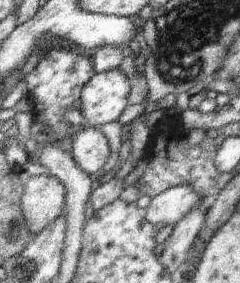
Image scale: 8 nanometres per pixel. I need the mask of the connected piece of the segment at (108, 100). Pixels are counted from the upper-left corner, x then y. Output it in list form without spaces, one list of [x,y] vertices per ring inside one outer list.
[[[117,68],[96,73],[82,89],[78,111],[92,128],[117,121],[122,109],[128,105],[129,88],[127,77]]]

